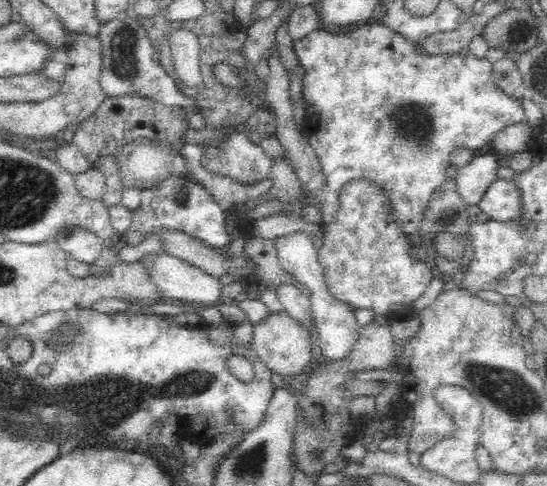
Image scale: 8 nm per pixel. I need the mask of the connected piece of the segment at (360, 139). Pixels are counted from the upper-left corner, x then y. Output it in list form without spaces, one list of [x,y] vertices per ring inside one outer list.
[[[383,19],[370,20],[369,23],[349,24],[348,27],[326,28],[321,25],[308,31],[302,39],[294,42],[296,53],[300,57],[300,64],[304,66],[302,94],[304,104],[306,104],[305,130],[310,137],[310,146],[314,147],[316,156],[320,160],[322,172],[324,172],[325,183],[321,188],[314,189],[311,197],[312,201],[320,203],[321,218],[324,222],[333,219],[333,213],[337,211],[337,196],[340,193],[340,187],[349,180],[356,179],[358,175],[367,176],[368,179],[374,179],[376,183],[383,184],[387,191],[391,191],[392,204],[396,207],[396,216],[400,219],[400,225],[403,231],[418,234],[420,225],[427,211],[432,194],[446,181],[445,168],[450,165],[449,156],[451,152],[459,146],[470,148],[472,151],[482,150],[488,146],[493,136],[504,127],[514,123],[526,121],[524,115],[523,98],[505,95],[500,90],[493,79],[492,63],[486,58],[480,59],[471,53],[462,56],[459,53],[444,53],[430,55],[423,50],[422,42],[414,43],[401,33],[388,27]]]

